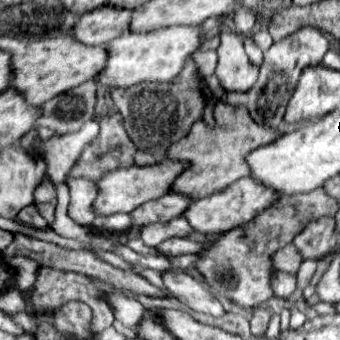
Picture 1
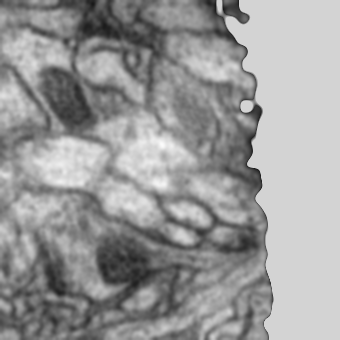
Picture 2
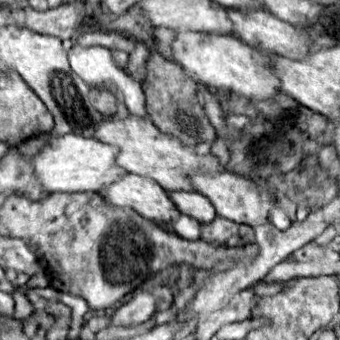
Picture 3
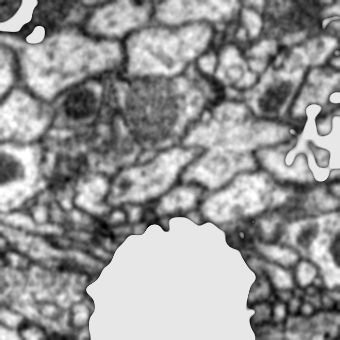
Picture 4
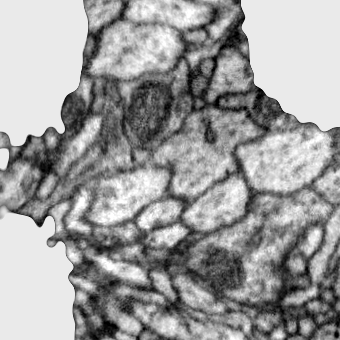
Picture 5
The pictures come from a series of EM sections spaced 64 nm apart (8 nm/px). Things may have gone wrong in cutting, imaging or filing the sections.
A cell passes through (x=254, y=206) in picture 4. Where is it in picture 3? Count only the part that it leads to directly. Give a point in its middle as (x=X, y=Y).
(x=140, y=192)

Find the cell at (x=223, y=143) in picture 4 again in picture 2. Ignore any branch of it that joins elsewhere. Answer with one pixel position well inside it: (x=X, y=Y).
(x=153, y=159)

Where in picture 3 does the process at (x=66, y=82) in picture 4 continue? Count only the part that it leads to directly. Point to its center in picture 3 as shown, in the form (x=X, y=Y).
(x=327, y=82)

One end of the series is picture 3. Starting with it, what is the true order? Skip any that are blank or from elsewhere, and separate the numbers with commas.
3, 2, 5, 1, 4

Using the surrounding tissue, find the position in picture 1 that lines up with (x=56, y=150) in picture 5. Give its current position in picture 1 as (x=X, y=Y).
(x=49, y=147)

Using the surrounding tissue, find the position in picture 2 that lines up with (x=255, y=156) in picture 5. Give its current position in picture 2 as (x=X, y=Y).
(x=83, y=154)

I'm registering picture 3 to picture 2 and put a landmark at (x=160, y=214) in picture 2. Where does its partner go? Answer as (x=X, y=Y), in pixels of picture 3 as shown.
(x=165, y=202)

